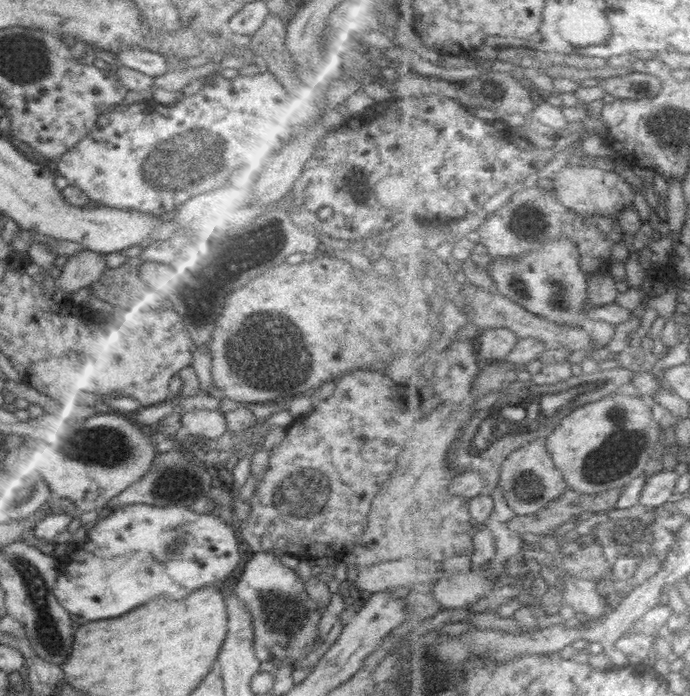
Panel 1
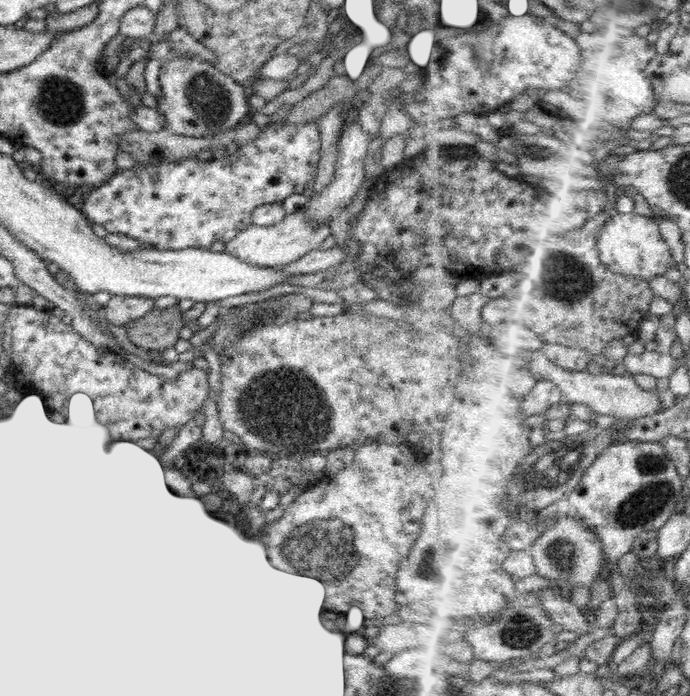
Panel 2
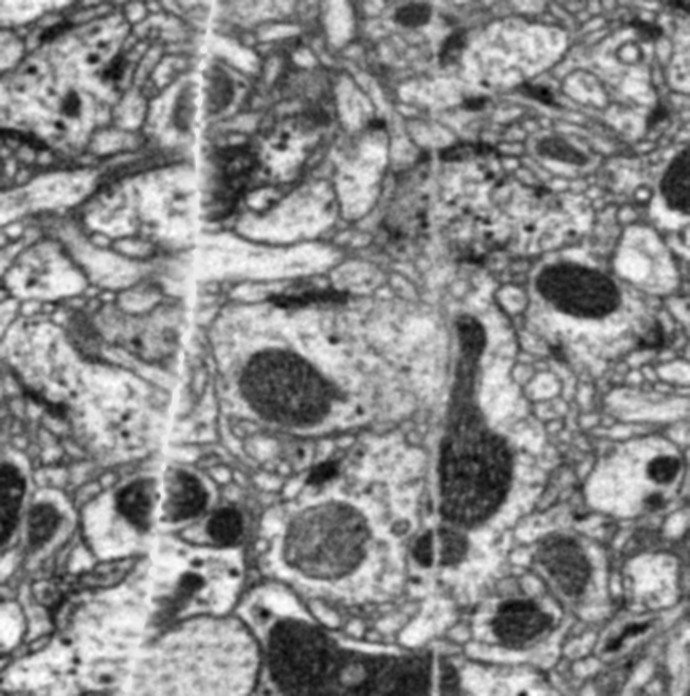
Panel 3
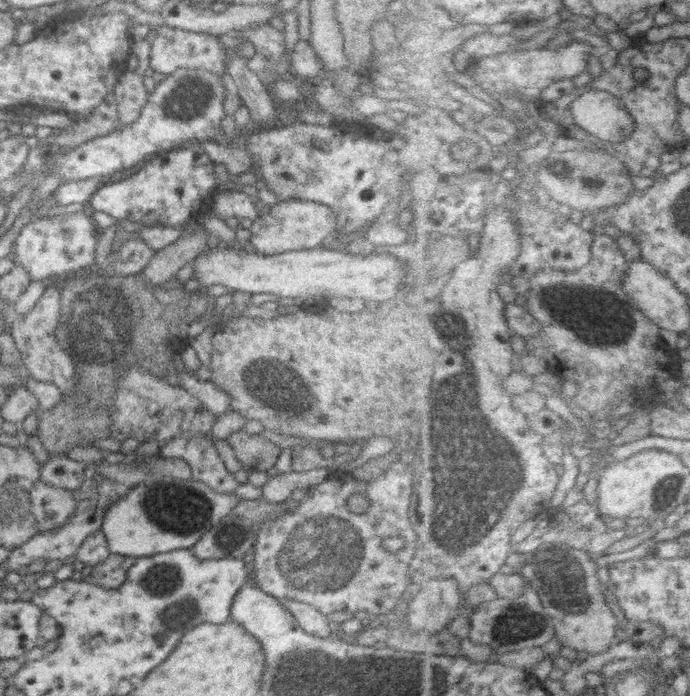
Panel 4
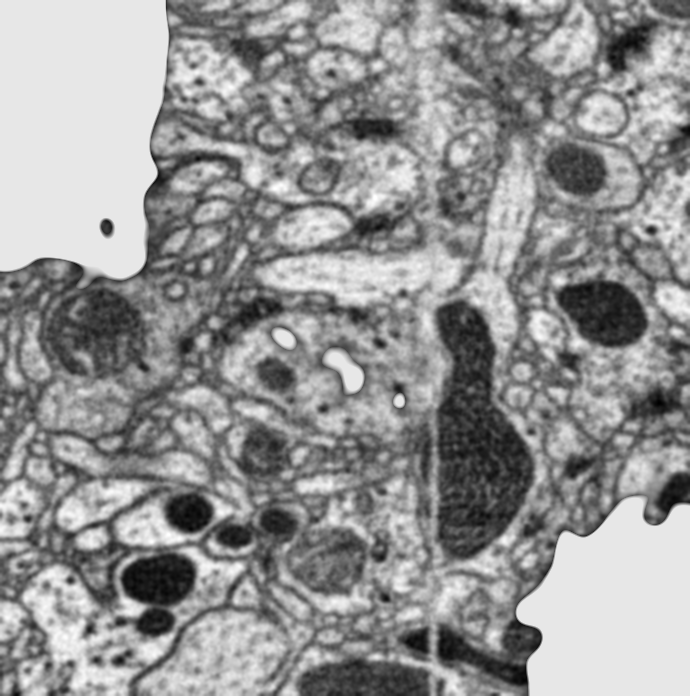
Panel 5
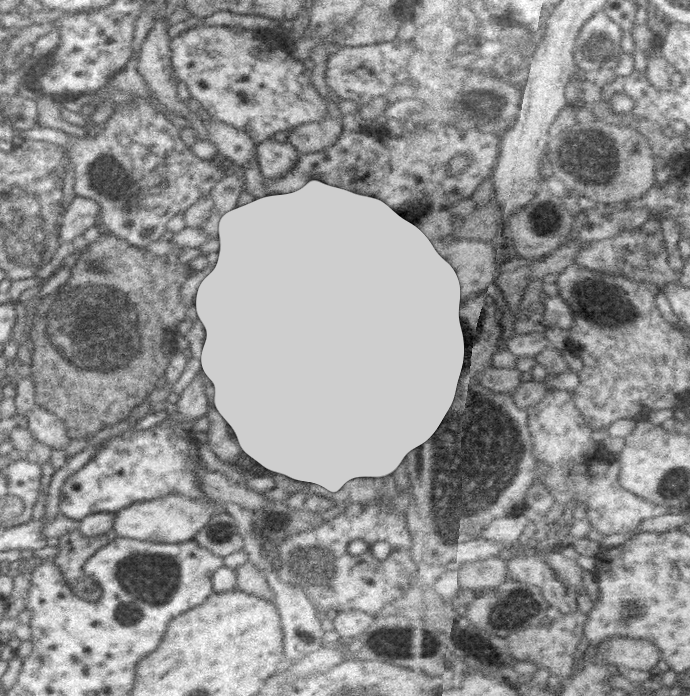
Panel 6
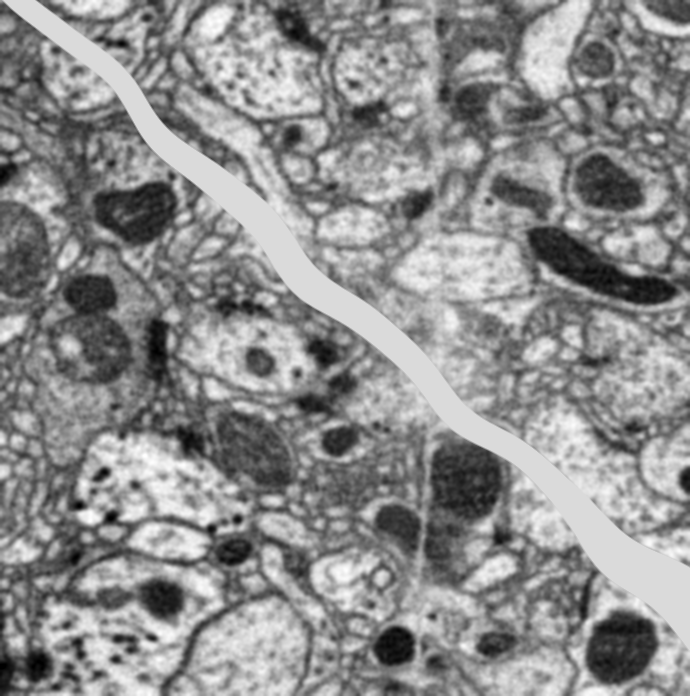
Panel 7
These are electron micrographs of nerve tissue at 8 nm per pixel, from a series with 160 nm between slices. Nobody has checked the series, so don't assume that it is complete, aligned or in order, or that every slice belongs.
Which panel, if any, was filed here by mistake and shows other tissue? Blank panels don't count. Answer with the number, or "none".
none

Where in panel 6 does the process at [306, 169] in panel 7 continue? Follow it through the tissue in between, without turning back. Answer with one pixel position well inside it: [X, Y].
[275, 158]

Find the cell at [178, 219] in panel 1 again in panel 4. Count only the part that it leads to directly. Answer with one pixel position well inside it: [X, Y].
[290, 226]

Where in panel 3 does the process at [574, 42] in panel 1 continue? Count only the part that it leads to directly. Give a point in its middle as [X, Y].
[634, 100]

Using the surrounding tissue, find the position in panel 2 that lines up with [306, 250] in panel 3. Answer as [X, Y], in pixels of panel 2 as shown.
[309, 266]

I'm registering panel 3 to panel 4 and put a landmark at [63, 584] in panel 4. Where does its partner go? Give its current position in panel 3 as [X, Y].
[51, 587]

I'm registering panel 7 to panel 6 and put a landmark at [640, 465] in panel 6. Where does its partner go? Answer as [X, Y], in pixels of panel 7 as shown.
[650, 465]

